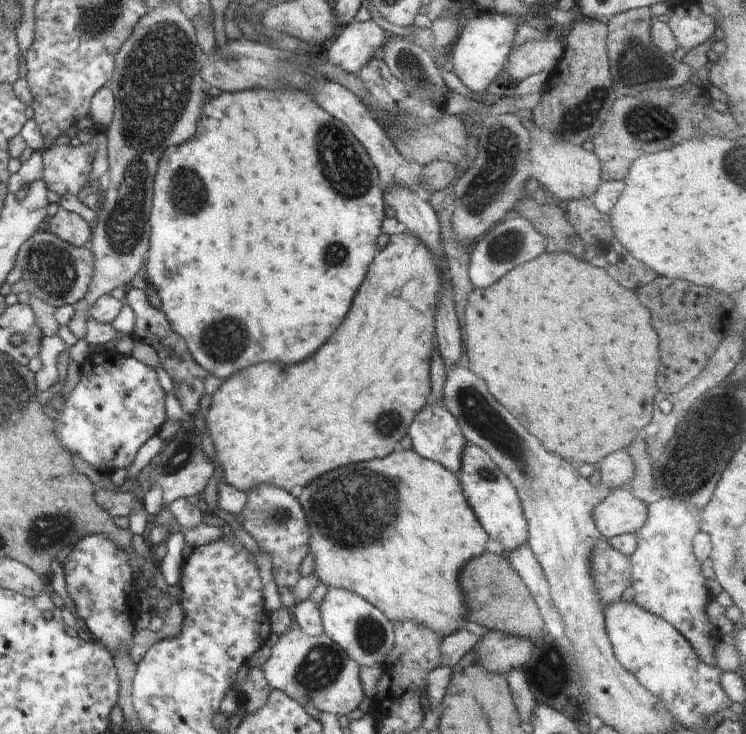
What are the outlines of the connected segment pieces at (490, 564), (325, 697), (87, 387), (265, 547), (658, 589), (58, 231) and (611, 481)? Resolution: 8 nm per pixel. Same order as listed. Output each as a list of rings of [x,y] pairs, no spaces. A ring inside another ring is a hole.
[[[485,552],[478,558],[466,562],[460,573],[460,584],[466,596],[468,614],[466,620],[476,623],[492,631],[502,631],[516,638],[528,638],[534,642],[544,637],[544,620],[538,606],[524,585],[520,574],[512,568],[508,558],[503,553],[491,554]]]
[[[295,626],[280,635],[271,649],[268,660],[261,666],[265,680],[271,690],[285,693],[300,705],[312,702],[322,714],[341,717],[358,709],[365,698],[359,676],[360,669],[335,641],[325,633],[320,636],[306,636]]]
[[[108,347],[89,358],[79,382],[64,396],[62,409],[47,413],[68,454],[77,454],[93,470],[110,476],[117,468],[128,470],[141,446],[158,435],[166,420],[165,406],[155,370]]]
[[[258,486],[257,489],[247,493],[248,502],[244,510],[237,516],[242,528],[250,534],[260,551],[272,557],[274,580],[278,585],[278,593],[283,606],[293,610],[300,602],[294,597],[294,588],[301,578],[300,566],[309,554],[310,528],[305,513],[298,500],[291,492],[286,492],[276,486]]]
[[[662,498],[647,506],[647,520],[636,536],[637,548],[630,557],[630,580],[635,604],[674,626],[694,648],[698,658],[715,664],[714,650],[722,635],[710,622],[706,608],[711,595],[704,586],[701,563],[694,556],[693,541],[700,531],[700,510],[692,504]]]
[[[62,207],[54,216],[49,216],[45,223],[47,231],[76,247],[83,246],[90,240],[92,227],[82,216]]]
[[[623,449],[606,456],[597,465],[597,471],[606,486],[614,488],[614,486],[626,484],[629,487],[631,481],[635,478],[634,459]]]

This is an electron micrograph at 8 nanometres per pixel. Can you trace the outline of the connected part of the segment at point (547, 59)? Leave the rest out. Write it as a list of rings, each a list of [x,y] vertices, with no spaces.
[[[557,35],[526,41],[521,45],[514,44],[501,72],[507,73],[512,82],[518,83],[544,70],[551,72],[563,59],[564,50],[562,37]]]

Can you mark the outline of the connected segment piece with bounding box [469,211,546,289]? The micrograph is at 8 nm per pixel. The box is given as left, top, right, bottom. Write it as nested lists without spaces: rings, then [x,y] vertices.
[[[512,211],[507,217],[501,220],[488,233],[477,239],[472,245],[470,253],[469,277],[474,288],[485,288],[495,284],[504,277],[510,270],[541,256],[546,251],[546,240],[542,234],[530,226],[522,216]]]

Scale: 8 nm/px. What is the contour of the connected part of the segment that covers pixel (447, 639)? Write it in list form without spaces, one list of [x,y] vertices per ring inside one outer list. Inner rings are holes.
[[[466,628],[456,630],[454,634],[445,636],[440,646],[441,666],[454,668],[461,659],[474,649],[481,637]]]

